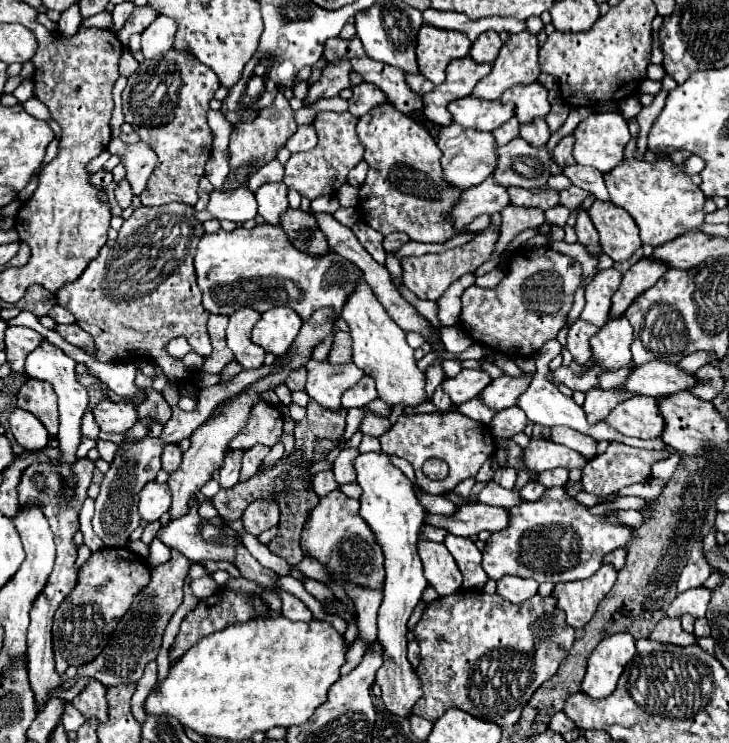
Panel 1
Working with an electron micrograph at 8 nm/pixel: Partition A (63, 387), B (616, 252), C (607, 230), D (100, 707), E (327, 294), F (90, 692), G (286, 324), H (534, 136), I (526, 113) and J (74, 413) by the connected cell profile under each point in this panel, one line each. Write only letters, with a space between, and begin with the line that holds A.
A J
B C
D F
E
G
H
I

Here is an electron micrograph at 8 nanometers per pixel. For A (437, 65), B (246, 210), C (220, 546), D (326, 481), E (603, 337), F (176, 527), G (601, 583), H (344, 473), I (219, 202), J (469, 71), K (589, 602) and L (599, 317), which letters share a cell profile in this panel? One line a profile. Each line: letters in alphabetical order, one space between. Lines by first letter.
A
B I
C F
D
E
G K
H
J
L

